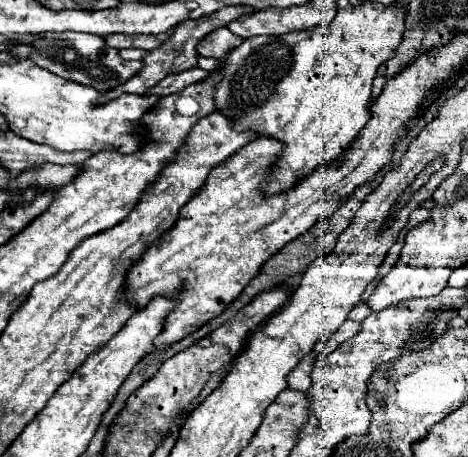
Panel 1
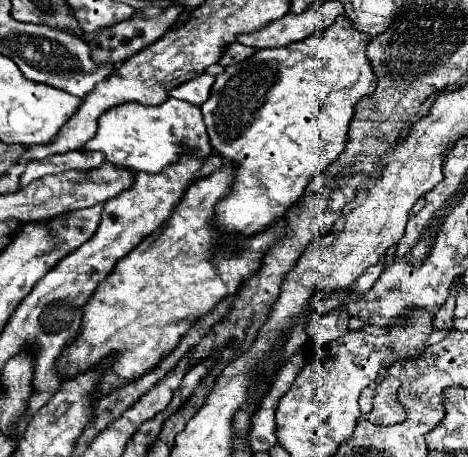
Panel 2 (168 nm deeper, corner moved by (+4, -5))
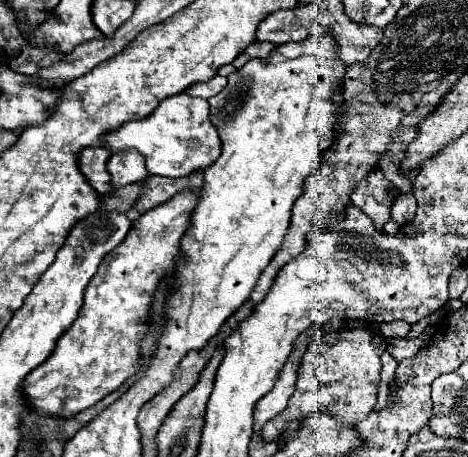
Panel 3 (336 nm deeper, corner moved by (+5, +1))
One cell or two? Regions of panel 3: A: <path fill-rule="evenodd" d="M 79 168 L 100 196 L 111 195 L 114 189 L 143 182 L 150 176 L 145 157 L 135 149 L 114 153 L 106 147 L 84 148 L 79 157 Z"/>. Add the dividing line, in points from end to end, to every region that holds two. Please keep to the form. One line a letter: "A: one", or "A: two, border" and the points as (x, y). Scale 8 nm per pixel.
A: two, border (113, 152), (106, 164), (110, 174), (110, 185), (113, 189)

